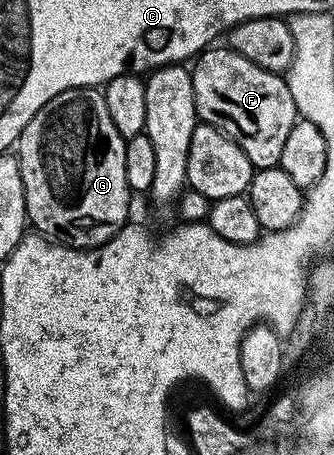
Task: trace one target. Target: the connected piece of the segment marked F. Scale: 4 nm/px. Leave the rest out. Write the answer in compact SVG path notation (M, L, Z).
M208 47L194 58L191 78L195 115L202 124L217 127L251 160L256 170L273 169L281 159L285 139L293 131L297 114L286 80L270 73L230 47Z

